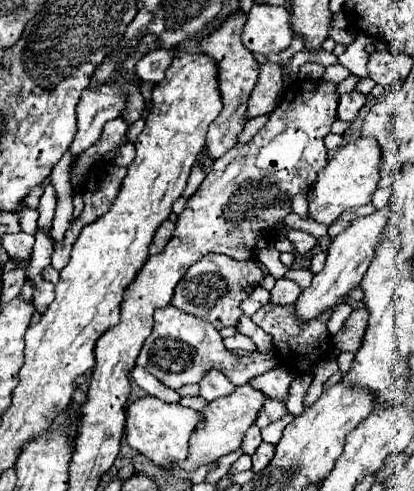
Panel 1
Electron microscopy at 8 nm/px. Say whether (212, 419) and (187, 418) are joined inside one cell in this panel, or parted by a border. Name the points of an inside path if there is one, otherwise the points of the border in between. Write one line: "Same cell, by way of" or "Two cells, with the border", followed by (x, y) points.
Two cells, with the border (176, 465), (179, 461), (184, 461), (187, 458), (190, 436), (194, 433), (194, 430), (197, 428), (199, 421), (202, 421), (200, 413)

